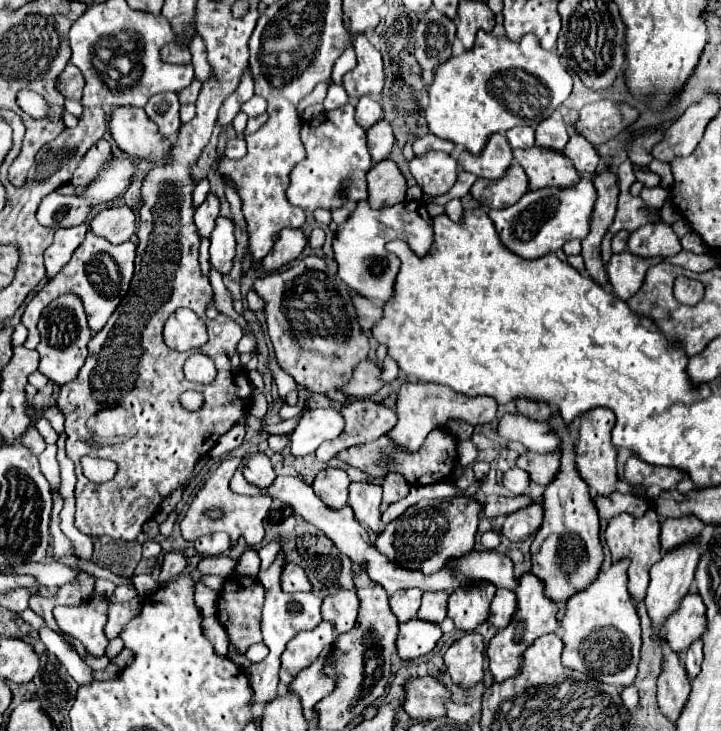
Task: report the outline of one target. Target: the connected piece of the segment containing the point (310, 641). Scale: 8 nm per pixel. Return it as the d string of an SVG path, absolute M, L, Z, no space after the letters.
M321 621L311 631L301 631L293 641L287 643L287 649L281 655L281 683L291 683L301 669L311 665L321 651L329 649L337 633L329 621Z

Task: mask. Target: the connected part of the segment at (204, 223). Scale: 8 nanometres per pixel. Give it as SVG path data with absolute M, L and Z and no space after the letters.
M207 193L207 199L195 211L195 225L201 237L209 237L219 215L219 197L215 193Z

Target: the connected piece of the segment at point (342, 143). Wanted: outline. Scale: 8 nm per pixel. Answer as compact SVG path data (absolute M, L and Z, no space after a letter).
M347 103L333 111L325 111L311 123L303 121L301 141L307 149L307 159L293 169L291 185L287 189L287 197L295 207L311 213L315 209L333 211L347 203L367 199L365 175L373 167L373 161L367 151L365 129L361 129L355 121L355 105Z

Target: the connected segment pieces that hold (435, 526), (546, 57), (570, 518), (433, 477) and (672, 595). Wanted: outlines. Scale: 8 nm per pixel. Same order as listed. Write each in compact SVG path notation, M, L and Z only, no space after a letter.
M453 497L447 499L445 505L433 505L433 501L421 501L409 507L401 517L393 519L389 525L385 525L385 529L377 537L375 547L389 561L405 569L431 575L445 569L449 561L459 559L473 551L479 513L481 505L473 497Z
M479 31L473 49L461 53L459 57L449 57L445 65L435 71L435 81L429 89L429 105L425 109L427 127L433 135L455 145L463 145L467 151L477 155L483 151L493 133L505 133L517 125L537 127L569 97L571 85L571 75L561 65L561 57L555 51L545 51L535 35L525 35L521 41L509 41Z
M561 437L561 469L543 495L545 519L531 543L531 573L545 583L545 595L559 605L559 617L573 593L589 587L603 565L603 545L599 541L599 515L589 495L589 487L577 475L571 437Z
M443 427L433 429L433 433L429 433L429 437L425 439L423 447L417 453L405 453L399 451L397 445L393 445L393 441L389 441L389 437L379 437L377 441L365 443L365 445L357 445L357 447L349 447L345 451L341 451L337 455L343 463L361 469L363 473L367 473L373 479L383 481L387 473L401 473L407 483L411 485L429 485L429 483L439 483L445 477L451 475L455 463L457 463L457 439L447 433Z
M695 539L695 541L681 545L679 549L665 553L663 559L657 565L651 567L651 581L649 581L649 589L647 589L647 595L645 595L645 607L647 607L647 613L649 613L651 625L653 625L653 639L663 637L663 623L667 621L669 615L673 615L673 611L679 609L681 599L689 593L699 557L701 557L699 539Z

